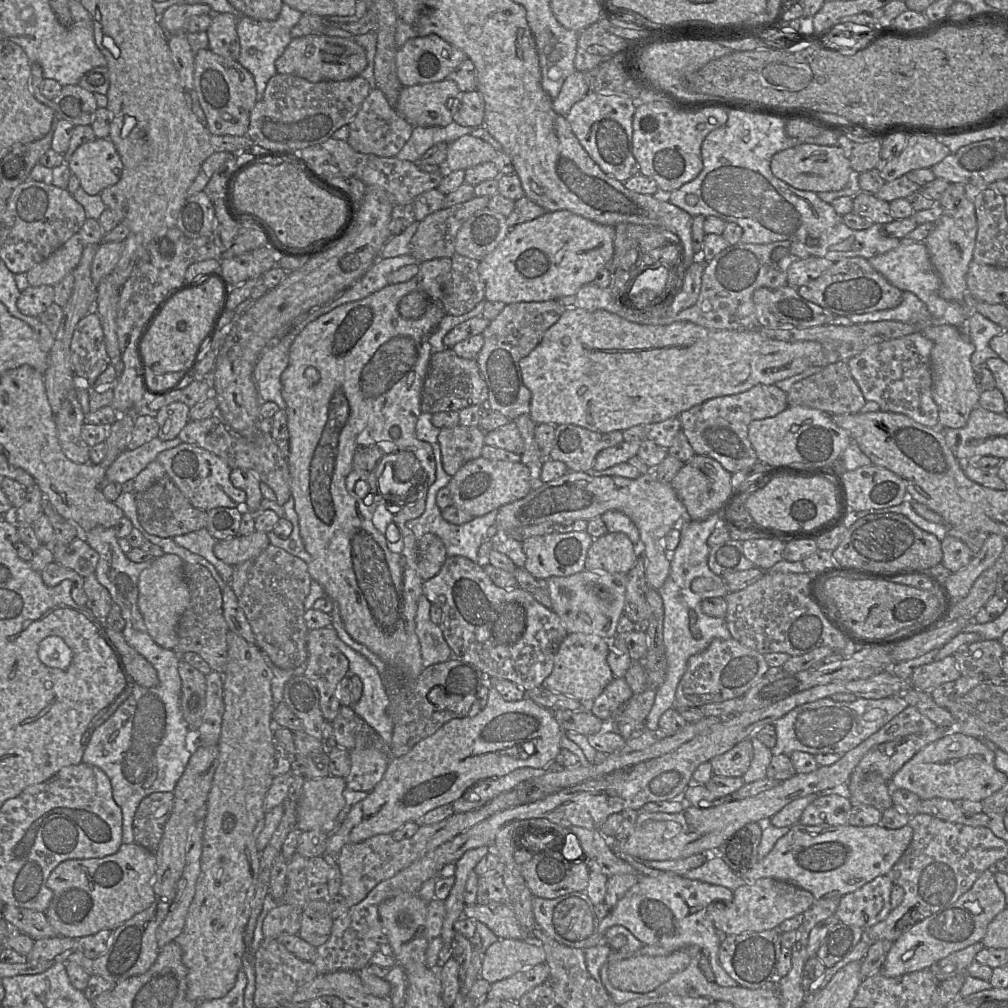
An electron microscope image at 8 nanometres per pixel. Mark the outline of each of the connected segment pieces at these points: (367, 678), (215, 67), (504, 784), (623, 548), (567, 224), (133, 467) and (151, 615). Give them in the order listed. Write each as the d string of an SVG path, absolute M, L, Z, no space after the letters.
M342 640L337 641L336 647L348 659L349 675L358 676L362 682L362 695L359 701L352 705L353 711L391 747L393 720L387 713L390 697L382 683L381 675L367 658Z
M210 49L199 50L194 57L194 90L205 113L207 128L215 135L245 136L250 113L257 102L252 74L238 61L224 58Z
M524 767L498 778L478 781L452 805L455 813L464 813L481 808L503 792L509 791L522 782L540 777L546 773L543 768Z
M607 532L593 539L585 570L627 574L638 557L638 546L623 532Z
M568 210L546 212L538 218L518 224L479 263L478 272L485 284L485 299L508 305L574 296L582 286L592 283L601 269L609 267L614 254L614 237L615 227L593 222Z
M158 437L142 444L134 450L124 450L107 468L102 483L102 488L109 482L124 483L134 479L157 455L167 449L182 443L176 437L172 440L162 441Z
M165 553L160 557L156 557L152 561L152 565L140 573L138 580L137 605L147 631L159 646L166 649L174 649L176 647L178 643L178 622L190 601L190 592L183 572L184 563L186 562L184 562L178 555Z

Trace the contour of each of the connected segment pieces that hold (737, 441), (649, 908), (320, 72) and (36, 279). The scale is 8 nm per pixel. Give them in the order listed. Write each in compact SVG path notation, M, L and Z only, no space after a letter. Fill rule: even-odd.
M757 384L748 391L719 396L693 406L683 411L679 418L682 430L695 454L715 459L733 474L758 462L756 452L748 438L750 422L773 417L788 407L787 393L783 390L774 384Z
M665 873L660 876L638 876L636 884L624 895L618 904L612 908L609 914L600 922L599 932L606 931L615 925L626 927L644 945L657 946L668 953L689 947L699 947L703 954L709 958L712 970L715 974L715 982L723 987L739 985L722 967L719 961L719 948L722 938L727 936L719 932L713 922L708 919L708 907L717 901L732 901L733 891L719 885L713 885L699 880L691 880L683 875Z
M312 34L293 38L275 61L277 73L292 74L307 81L342 81L354 78L366 68L366 52L351 37L342 38L324 34Z
M77 232L26 273L29 285L38 287L58 284L76 268L81 259L83 248L84 245L81 243Z

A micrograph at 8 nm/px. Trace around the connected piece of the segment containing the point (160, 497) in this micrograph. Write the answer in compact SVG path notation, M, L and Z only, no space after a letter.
M164 477L146 489L135 493L135 506L140 525L152 535L173 538L205 528L207 512L194 507L169 477Z

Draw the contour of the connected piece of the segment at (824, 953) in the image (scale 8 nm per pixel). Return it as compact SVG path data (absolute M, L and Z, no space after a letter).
M840 922L829 930L816 956L826 968L832 967L852 951L863 933L860 927Z

